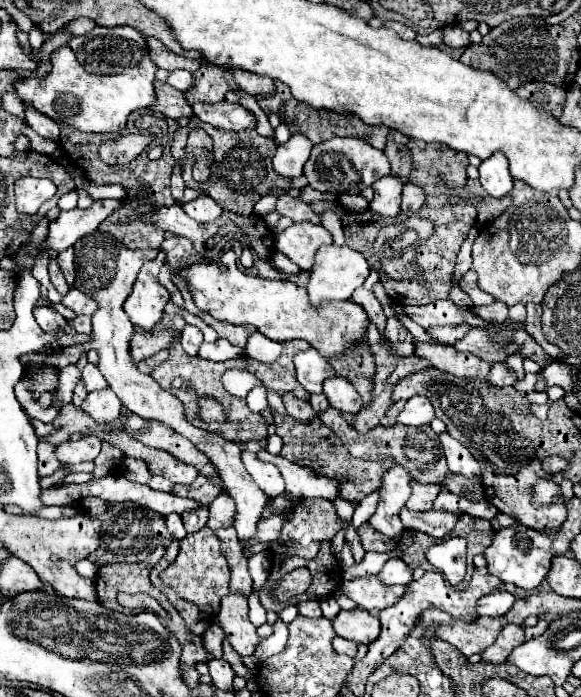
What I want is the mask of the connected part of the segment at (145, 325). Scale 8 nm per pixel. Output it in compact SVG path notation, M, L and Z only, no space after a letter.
M161 252L155 260L143 264L133 290L123 304L131 322L143 330L151 330L161 320L163 308L169 302L169 292L157 278L163 266L163 258L165 256Z

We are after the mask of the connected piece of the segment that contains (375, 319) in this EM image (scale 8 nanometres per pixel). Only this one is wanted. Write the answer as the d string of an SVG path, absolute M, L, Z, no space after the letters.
M361 286L361 288L357 288L357 290L353 292L351 300L353 300L355 304L363 306L363 310L365 310L367 316L369 316L369 320L371 320L373 324L377 324L379 330L385 328L385 320L387 320L387 318L385 318L383 308L381 308L381 304L379 304L379 300L375 298L373 292L369 292L369 290L365 290L365 288Z

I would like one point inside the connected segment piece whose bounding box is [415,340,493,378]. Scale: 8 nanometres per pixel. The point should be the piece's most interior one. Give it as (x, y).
(445, 358)

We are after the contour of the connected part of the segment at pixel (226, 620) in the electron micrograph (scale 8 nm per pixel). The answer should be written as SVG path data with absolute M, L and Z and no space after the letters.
M229 592L221 600L219 626L225 630L231 646L241 656L251 656L259 644L257 628L247 618L247 596L241 592Z

